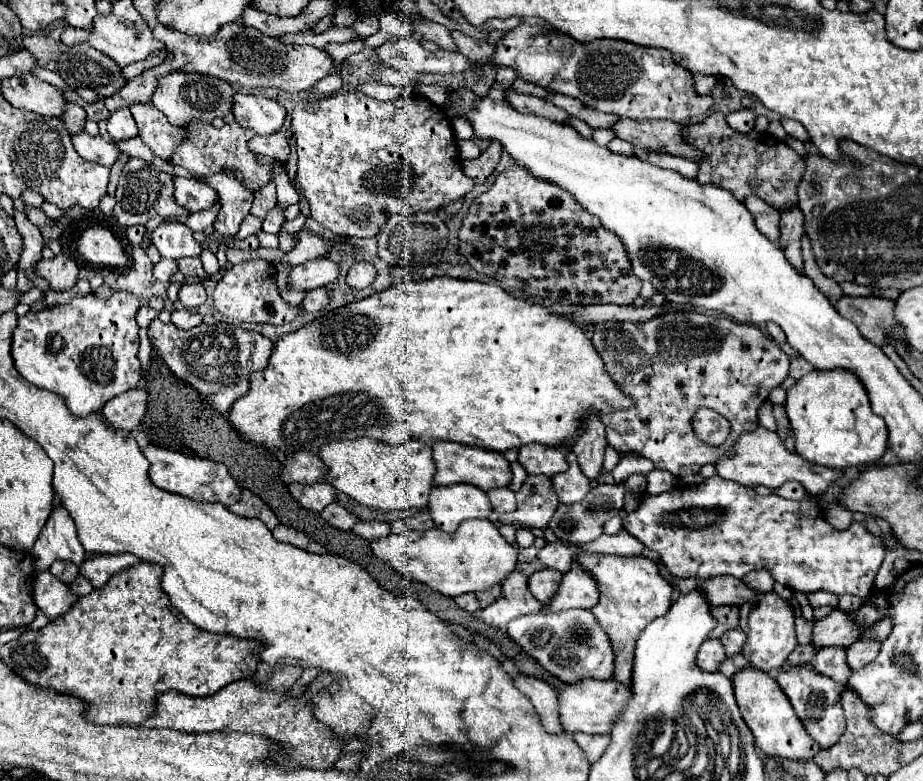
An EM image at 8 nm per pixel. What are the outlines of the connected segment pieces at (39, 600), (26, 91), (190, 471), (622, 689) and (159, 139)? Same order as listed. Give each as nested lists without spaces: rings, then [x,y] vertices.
[[[38,572],[34,578],[34,602],[36,606],[48,616],[48,620],[56,620],[58,616],[64,616],[74,602],[78,602],[80,596],[76,596],[68,584],[64,584],[54,574]]]
[[[12,76],[2,80],[2,94],[16,108],[26,108],[42,116],[60,118],[66,112],[66,96],[56,86],[36,76]]]
[[[148,444],[142,452],[148,458],[148,462],[152,464],[150,466],[150,480],[166,492],[190,496],[194,500],[204,500],[204,502],[220,502],[224,506],[230,506],[234,502],[238,502],[238,498],[240,498],[242,490],[236,484],[236,480],[230,476],[230,472],[226,470],[224,464],[194,458],[194,456],[184,456],[180,452],[158,448],[158,446],[152,446],[152,444]]]
[[[582,680],[580,684],[568,684],[560,692],[560,722],[566,732],[610,734],[614,720],[618,720],[622,708],[630,702],[630,690],[616,680]]]
[[[152,102],[146,104],[134,104],[130,106],[130,112],[138,126],[138,136],[156,152],[160,158],[170,160],[174,154],[174,148],[178,148],[178,140],[186,136],[180,128],[172,126],[158,108],[154,108]]]

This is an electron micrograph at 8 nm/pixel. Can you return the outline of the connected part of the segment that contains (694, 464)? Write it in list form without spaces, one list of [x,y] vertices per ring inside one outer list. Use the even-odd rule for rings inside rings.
[[[678,312],[678,314],[666,314],[666,316],[652,318],[652,320],[644,322],[644,324],[606,322],[606,324],[596,324],[596,328],[592,328],[592,334],[590,334],[590,336],[592,336],[592,344],[594,344],[596,352],[600,354],[600,358],[602,358],[602,362],[604,362],[608,374],[610,374],[612,380],[620,386],[622,394],[626,394],[626,396],[632,400],[632,406],[630,406],[630,408],[618,408],[618,410],[614,410],[614,412],[608,412],[608,414],[602,414],[602,416],[600,416],[602,422],[604,422],[604,426],[606,426],[608,444],[610,444],[612,448],[616,448],[618,454],[626,454],[626,452],[640,454],[640,456],[652,460],[654,466],[656,466],[658,470],[668,470],[670,474],[676,474],[676,476],[680,476],[680,478],[686,476],[686,474],[692,474],[692,472],[696,474],[696,472],[698,472],[704,464],[708,464],[708,462],[714,464],[718,458],[722,458],[722,456],[734,446],[734,442],[738,440],[738,436],[742,436],[742,434],[746,434],[746,432],[754,432],[754,428],[758,428],[758,418],[756,418],[756,414],[758,414],[760,404],[768,398],[768,394],[770,394],[772,388],[780,386],[780,384],[788,378],[788,368],[790,368],[790,358],[788,358],[788,354],[786,354],[772,338],[768,338],[760,328],[756,328],[756,326],[752,326],[752,324],[738,324],[736,320],[722,318],[722,316],[712,316],[712,314]],[[702,406],[704,406],[704,408],[716,410],[718,414],[722,414],[722,416],[730,422],[732,432],[730,432],[730,436],[728,436],[728,442],[726,442],[726,444],[722,444],[722,446],[710,446],[710,444],[702,444],[700,440],[696,440],[696,436],[694,436],[694,432],[692,432],[692,418],[694,418],[696,410],[702,408]]]

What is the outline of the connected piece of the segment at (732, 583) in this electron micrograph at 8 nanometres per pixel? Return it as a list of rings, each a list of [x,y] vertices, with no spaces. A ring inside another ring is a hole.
[[[716,576],[710,580],[700,582],[700,588],[704,590],[708,602],[712,606],[718,604],[732,604],[732,606],[742,606],[746,602],[756,602],[762,594],[760,592],[750,592],[742,580],[734,576]]]

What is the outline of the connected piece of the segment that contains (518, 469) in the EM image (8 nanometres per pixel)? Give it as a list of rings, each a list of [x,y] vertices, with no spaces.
[[[514,462],[514,464],[512,464],[512,482],[510,482],[510,488],[516,492],[516,490],[524,484],[526,478],[528,478],[528,476],[526,476],[526,470],[522,470],[522,464]]]

